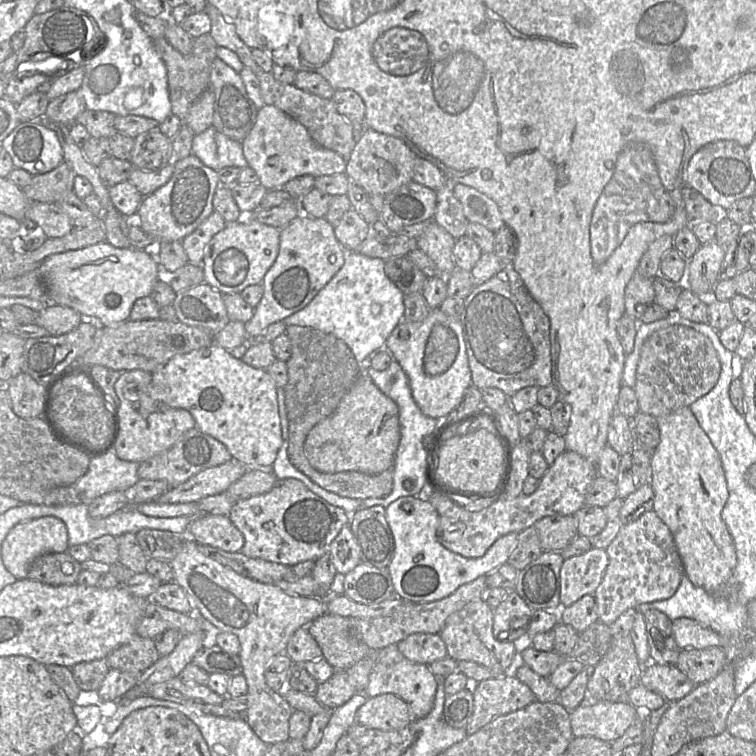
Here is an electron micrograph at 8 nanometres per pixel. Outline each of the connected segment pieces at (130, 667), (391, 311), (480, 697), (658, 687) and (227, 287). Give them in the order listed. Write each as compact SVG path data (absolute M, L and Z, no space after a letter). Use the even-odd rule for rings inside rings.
M137 634L114 649L106 658L110 668L136 673L139 676L154 664L160 655L154 639Z
M346 252L345 261L335 276L303 309L282 320L286 326L312 327L332 333L352 350L359 363L367 363L378 350L385 349L393 329L404 319L404 294L386 276L384 259Z
M507 672L504 677L473 682L474 709L466 734L476 733L499 716L520 710L536 701L531 689L515 674Z
M649 663L644 666L641 684L673 702L689 694L695 684L677 667Z
M245 216L241 220L228 223L223 230L213 236L204 248L201 264L204 283L222 294L240 293L247 286L262 284L265 274L271 268L279 253L281 229L251 220L250 217Z

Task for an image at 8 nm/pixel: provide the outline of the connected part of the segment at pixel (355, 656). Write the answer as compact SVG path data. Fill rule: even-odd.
M326 613L308 626L323 657L336 671L346 671L368 656L370 649L356 634L353 618Z

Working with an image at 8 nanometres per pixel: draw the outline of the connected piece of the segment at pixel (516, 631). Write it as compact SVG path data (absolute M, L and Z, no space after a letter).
M515 591L493 608L493 635L502 641L513 642L527 633L531 609Z

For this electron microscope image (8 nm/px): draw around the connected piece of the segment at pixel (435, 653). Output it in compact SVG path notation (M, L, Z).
M413 633L397 646L407 659L426 665L448 656L446 645L439 634Z

